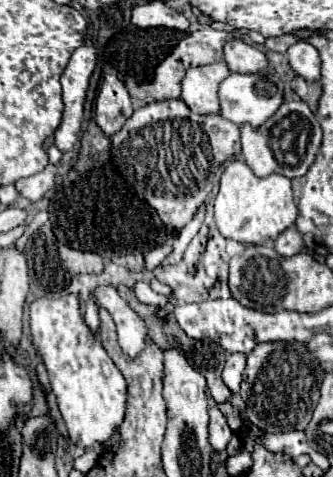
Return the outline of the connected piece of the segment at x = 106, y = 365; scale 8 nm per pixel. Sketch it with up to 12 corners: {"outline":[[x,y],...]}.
{"outline":[[78,295],[36,299],[30,335],[72,443],[110,439],[128,383]]}

